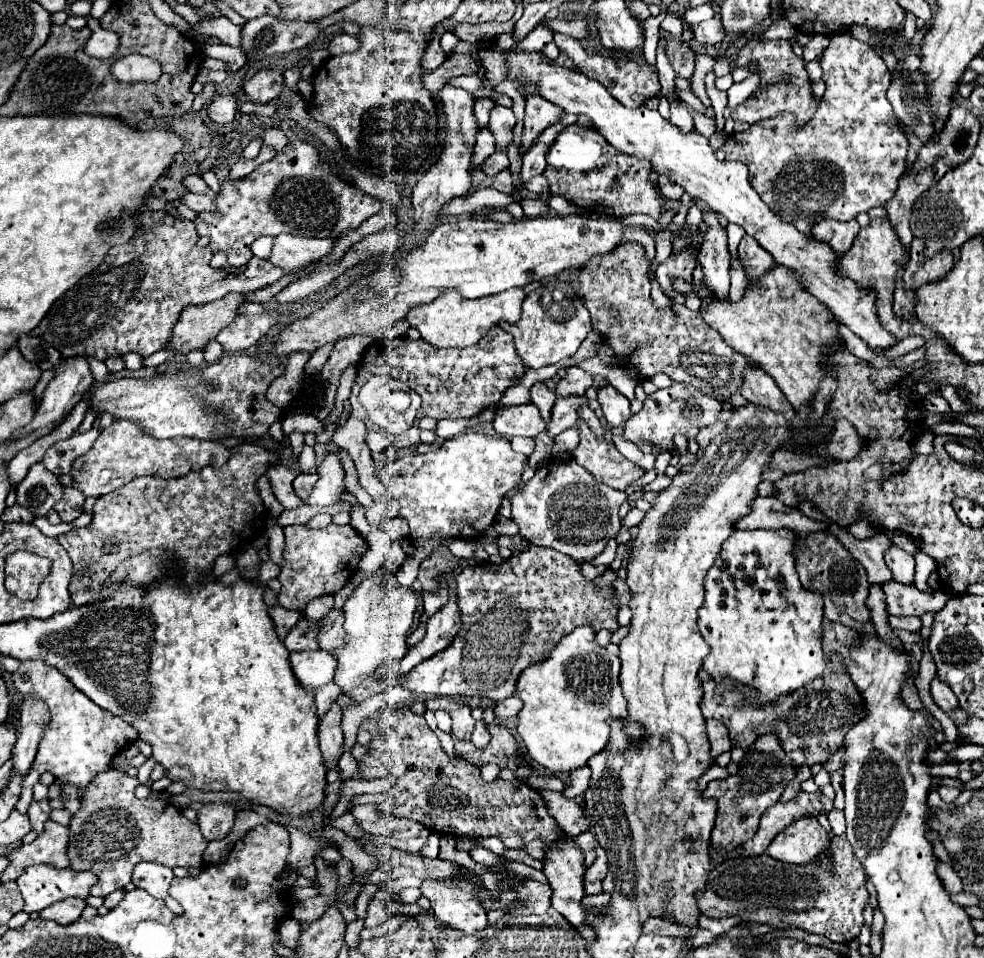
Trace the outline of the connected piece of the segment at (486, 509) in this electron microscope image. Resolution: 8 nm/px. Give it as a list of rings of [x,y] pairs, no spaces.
[[[460,434],[450,438],[436,452],[404,456],[388,464],[382,472],[382,482],[400,502],[400,516],[408,520],[410,538],[416,546],[422,546],[430,540],[432,534],[444,538],[444,546],[432,552],[418,572],[418,580],[424,590],[438,586],[438,576],[452,574],[458,566],[448,550],[448,544],[458,538],[474,538],[490,528],[498,516],[500,502],[508,490],[512,490],[526,466],[528,458],[510,448],[510,440],[504,436],[488,434]]]

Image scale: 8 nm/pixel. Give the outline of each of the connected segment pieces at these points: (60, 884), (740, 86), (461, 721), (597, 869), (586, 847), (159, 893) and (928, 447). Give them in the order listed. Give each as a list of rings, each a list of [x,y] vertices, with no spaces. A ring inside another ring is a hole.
[[[46,864],[30,866],[16,880],[26,900],[24,912],[42,912],[44,908],[64,898],[88,898],[90,888],[96,884],[92,872],[76,872],[72,868],[56,870]]]
[[[752,74],[746,80],[730,86],[730,90],[728,90],[728,108],[724,110],[725,119],[730,117],[732,108],[742,104],[746,98],[750,98],[750,94],[754,92],[756,86],[758,86],[758,74]]]
[[[430,698],[426,700],[426,708],[428,710],[444,710],[452,716],[452,732],[454,736],[462,738],[462,740],[470,740],[470,732],[474,728],[474,718],[470,714],[470,706],[462,704],[460,700],[454,698]]]
[[[596,848],[596,862],[590,868],[586,868],[584,876],[584,888],[588,896],[602,892],[602,880],[606,878],[606,872],[608,872],[606,852],[602,848]]]
[[[586,832],[586,834],[576,836],[574,842],[582,848],[582,852],[594,852],[594,848],[598,846],[598,844],[596,844],[596,836],[594,836],[592,832]]]
[[[140,862],[132,872],[132,882],[136,884],[136,888],[142,888],[154,898],[162,898],[162,900],[168,896],[172,878],[174,878],[172,868],[154,862]]]
[[[926,431],[919,439],[914,442],[914,451],[917,454],[930,455],[934,452],[933,440],[935,435]]]

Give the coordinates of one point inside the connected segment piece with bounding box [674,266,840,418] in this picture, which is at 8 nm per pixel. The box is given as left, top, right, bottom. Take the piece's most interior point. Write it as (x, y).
(781, 326)

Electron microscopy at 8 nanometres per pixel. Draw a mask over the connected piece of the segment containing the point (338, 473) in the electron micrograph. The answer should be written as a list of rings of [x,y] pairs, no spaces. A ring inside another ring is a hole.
[[[330,450],[326,454],[324,462],[318,466],[318,476],[320,480],[316,482],[310,496],[306,498],[306,504],[330,506],[338,502],[344,488],[344,468],[336,450]]]

